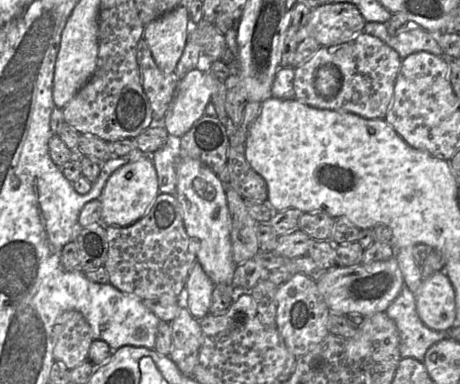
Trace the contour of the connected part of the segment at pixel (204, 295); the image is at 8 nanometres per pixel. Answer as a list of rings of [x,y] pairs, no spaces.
[[[195,262],[186,283],[188,292],[187,310],[197,320],[209,314],[215,284],[199,262]]]

